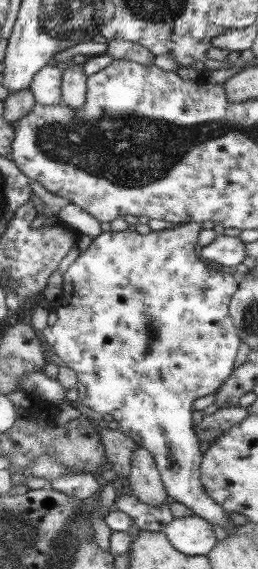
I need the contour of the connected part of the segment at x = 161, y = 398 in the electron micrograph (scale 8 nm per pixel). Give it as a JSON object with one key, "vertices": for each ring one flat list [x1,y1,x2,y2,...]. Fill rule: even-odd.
{"vertices":[[183,223,172,228,151,231,144,235,128,229,118,232,102,232,92,239,90,246,85,251,79,252,76,259,61,274,61,293,55,301,57,304,55,308,56,321,52,326,40,329,40,334,44,338,44,342,54,348,56,356,62,360,64,366,75,372,77,401,96,414,110,414,114,422,119,424,118,430,132,439,138,447,146,449,152,455,155,466,159,470,159,478,167,491,167,496,192,510,193,515,206,519,211,524,218,524,228,534,235,527,229,521,228,514,212,499,206,497,201,489,199,468,203,456,199,452,200,443,199,439,196,439,190,416,192,416,192,401,200,396,214,393,216,388,230,377,230,372,233,371,232,362,234,362,234,356,236,356,236,350,240,344,238,344,239,333,230,317,230,302,231,297,237,292,236,286,239,284,236,284,236,280,230,276,230,270,224,270,224,276,222,276,222,269,216,267,216,271,212,272,200,260,196,260,196,254,194,254,196,252,196,236,199,236,201,229,201,223]]}

